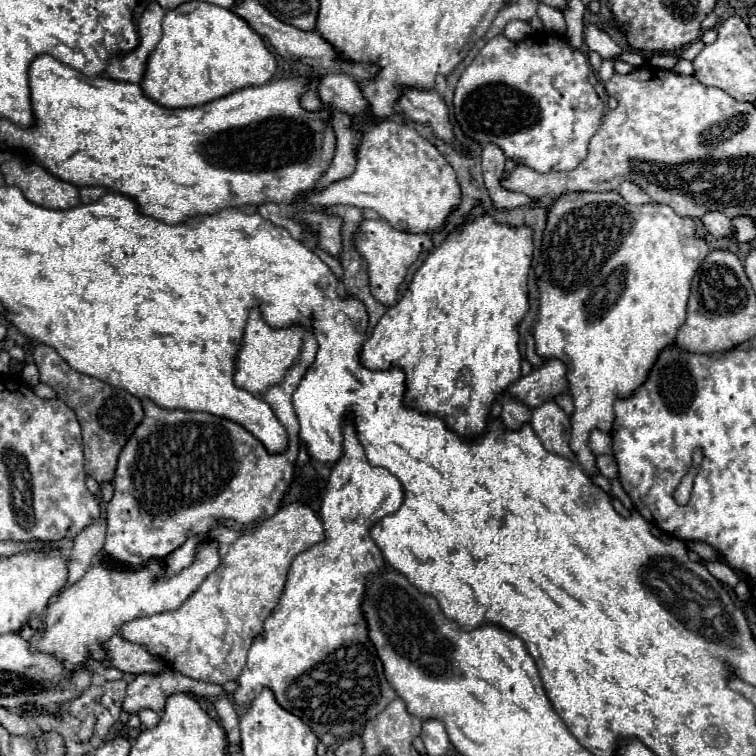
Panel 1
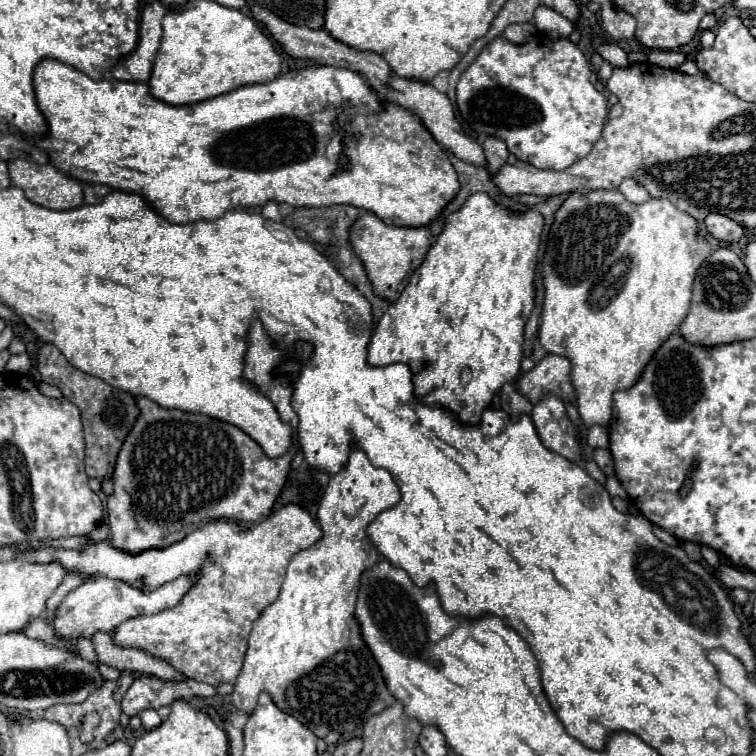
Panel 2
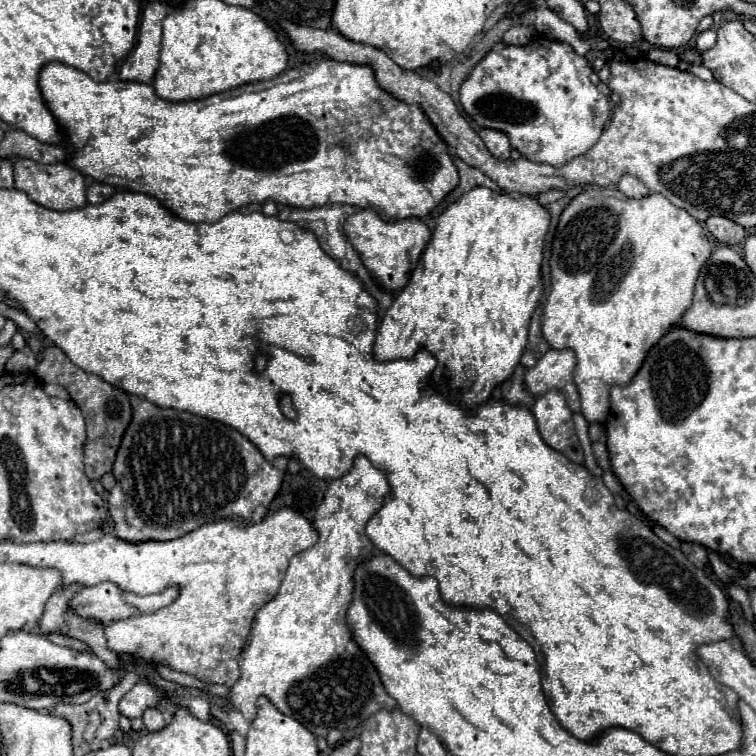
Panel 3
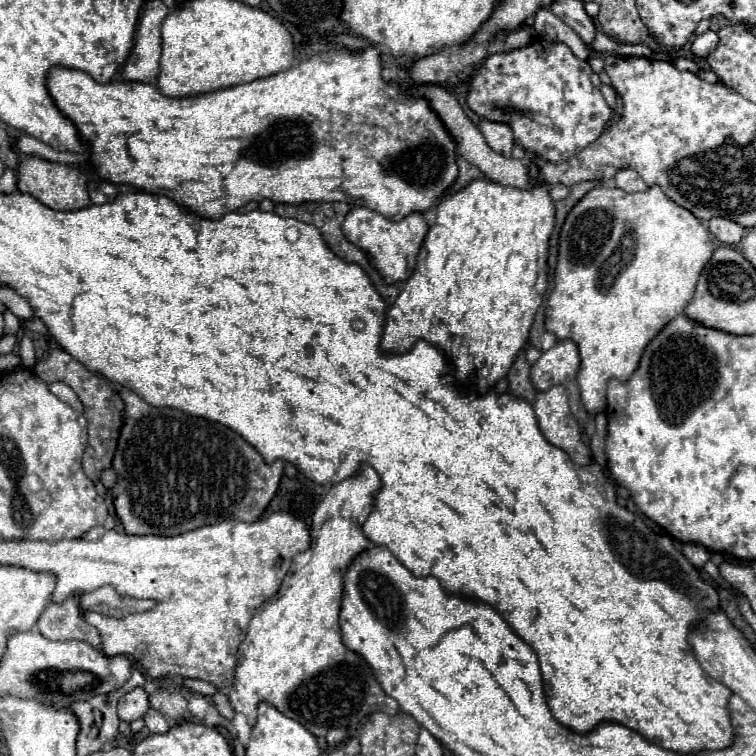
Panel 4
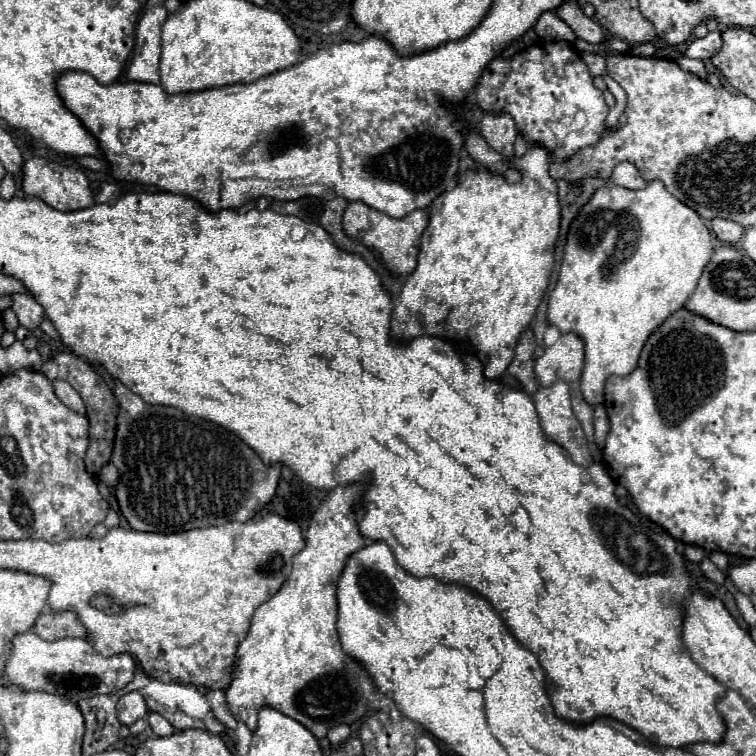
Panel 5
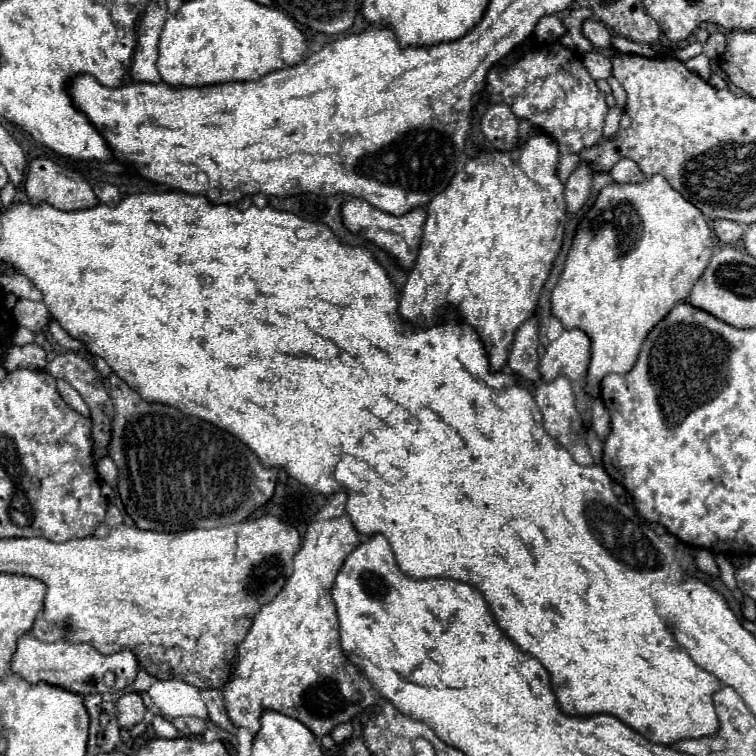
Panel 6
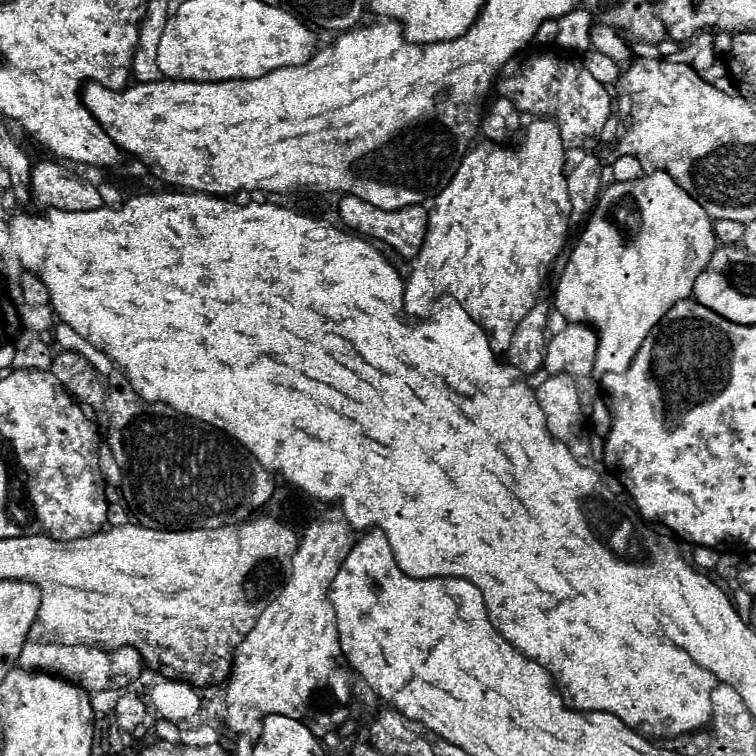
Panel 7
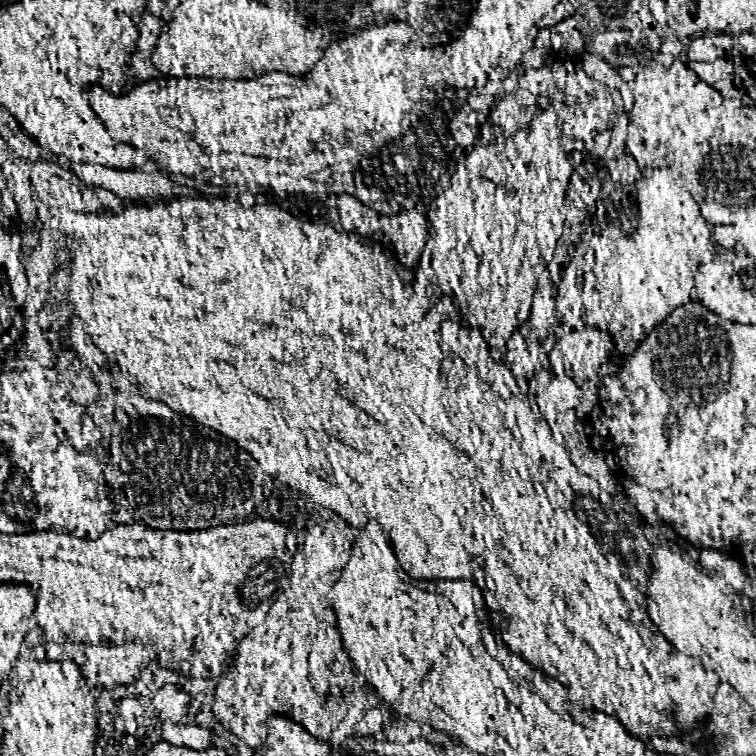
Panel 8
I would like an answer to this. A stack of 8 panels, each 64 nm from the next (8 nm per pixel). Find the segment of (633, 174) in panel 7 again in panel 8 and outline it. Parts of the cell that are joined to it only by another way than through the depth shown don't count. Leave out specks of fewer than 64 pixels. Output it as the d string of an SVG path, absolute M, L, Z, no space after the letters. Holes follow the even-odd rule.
M628 152L620 154L612 168L612 178L620 184L632 184L632 180L636 180L638 176L640 176L640 168L638 168L634 156Z

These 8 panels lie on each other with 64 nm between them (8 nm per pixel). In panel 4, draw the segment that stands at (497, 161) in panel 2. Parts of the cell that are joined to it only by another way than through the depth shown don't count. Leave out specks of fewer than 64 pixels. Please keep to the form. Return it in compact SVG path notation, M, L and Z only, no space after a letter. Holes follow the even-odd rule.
M482 120L478 124L480 132L484 134L484 138L488 140L488 146L494 152L500 152L502 156L512 156L512 146L514 146L514 136L512 136L512 128L504 122L490 122L490 120Z

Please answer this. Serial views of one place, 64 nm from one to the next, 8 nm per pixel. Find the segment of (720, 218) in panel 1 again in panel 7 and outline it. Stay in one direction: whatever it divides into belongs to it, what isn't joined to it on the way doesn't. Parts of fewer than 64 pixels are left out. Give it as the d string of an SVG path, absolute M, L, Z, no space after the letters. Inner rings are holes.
M718 220L714 226L714 232L722 240L722 244L736 244L744 234L744 224L732 222L732 220Z

